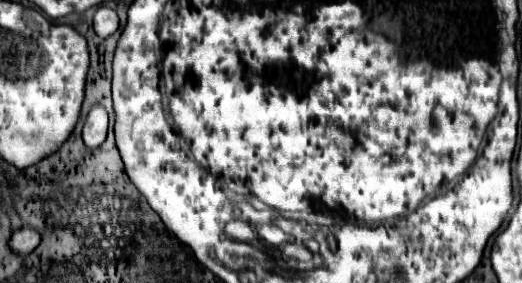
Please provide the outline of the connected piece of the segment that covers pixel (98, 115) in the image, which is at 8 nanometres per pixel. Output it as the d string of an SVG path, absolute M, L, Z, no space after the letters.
M98 103L90 109L90 113L84 121L84 127L82 127L82 139L84 139L86 147L90 147L90 149L100 147L106 139L106 131L108 131L108 113Z

